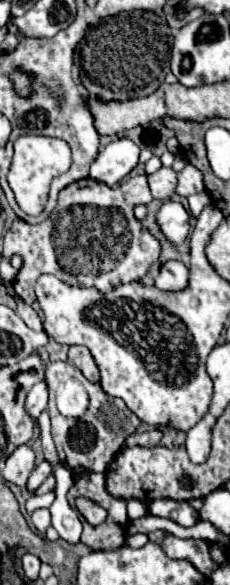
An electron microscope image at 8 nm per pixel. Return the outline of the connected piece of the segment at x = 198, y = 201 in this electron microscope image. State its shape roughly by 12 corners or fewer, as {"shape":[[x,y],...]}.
{"shape":[[207,191],[191,195],[189,209],[197,215],[211,203]]}

